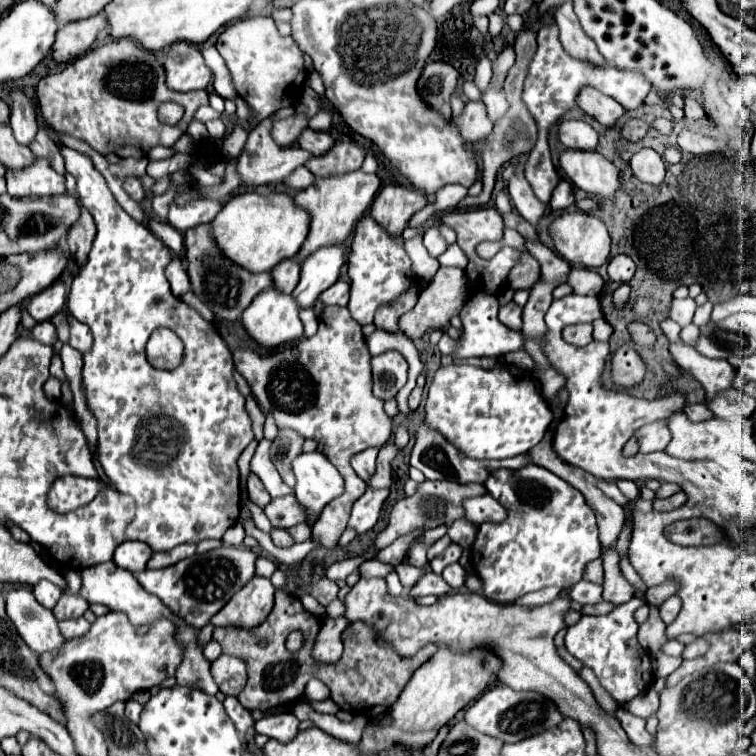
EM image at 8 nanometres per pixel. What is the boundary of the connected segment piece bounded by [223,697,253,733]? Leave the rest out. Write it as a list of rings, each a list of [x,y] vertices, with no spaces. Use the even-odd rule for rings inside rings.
[[[227,697],[227,699],[223,701],[223,705],[225,705],[225,711],[227,711],[227,715],[231,717],[231,721],[235,723],[235,727],[237,727],[239,733],[247,733],[247,731],[253,727],[253,717],[251,717],[251,713],[239,703],[237,697]]]

